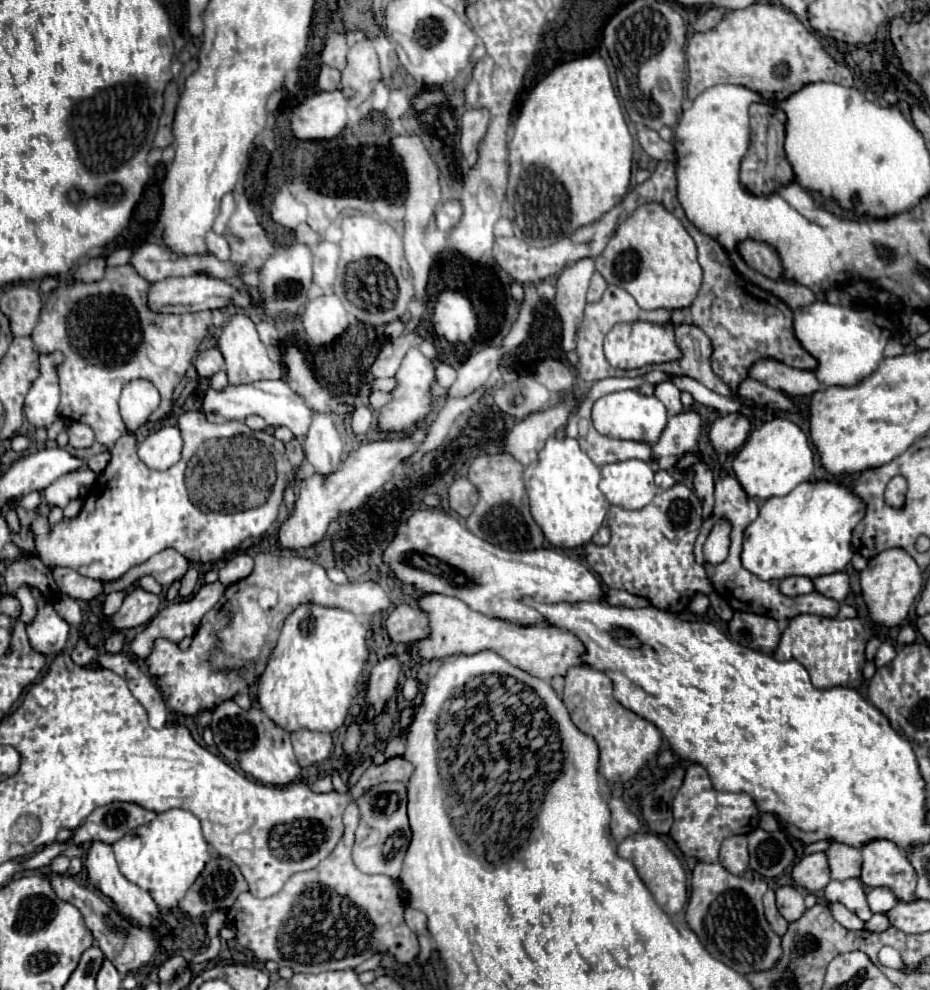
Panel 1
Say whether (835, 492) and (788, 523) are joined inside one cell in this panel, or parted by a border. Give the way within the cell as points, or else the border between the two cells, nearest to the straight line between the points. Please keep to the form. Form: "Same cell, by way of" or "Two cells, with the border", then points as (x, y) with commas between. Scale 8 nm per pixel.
Same cell, by way of (816, 495), (799, 523)

